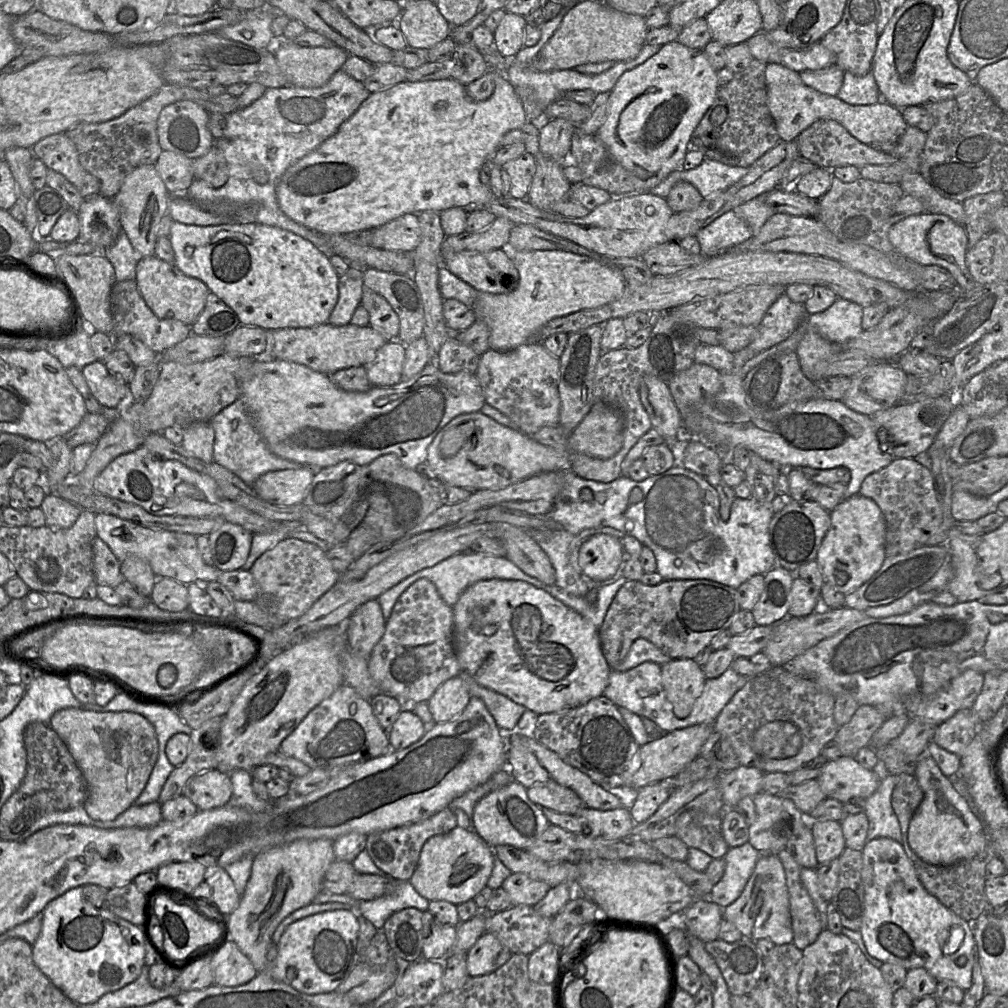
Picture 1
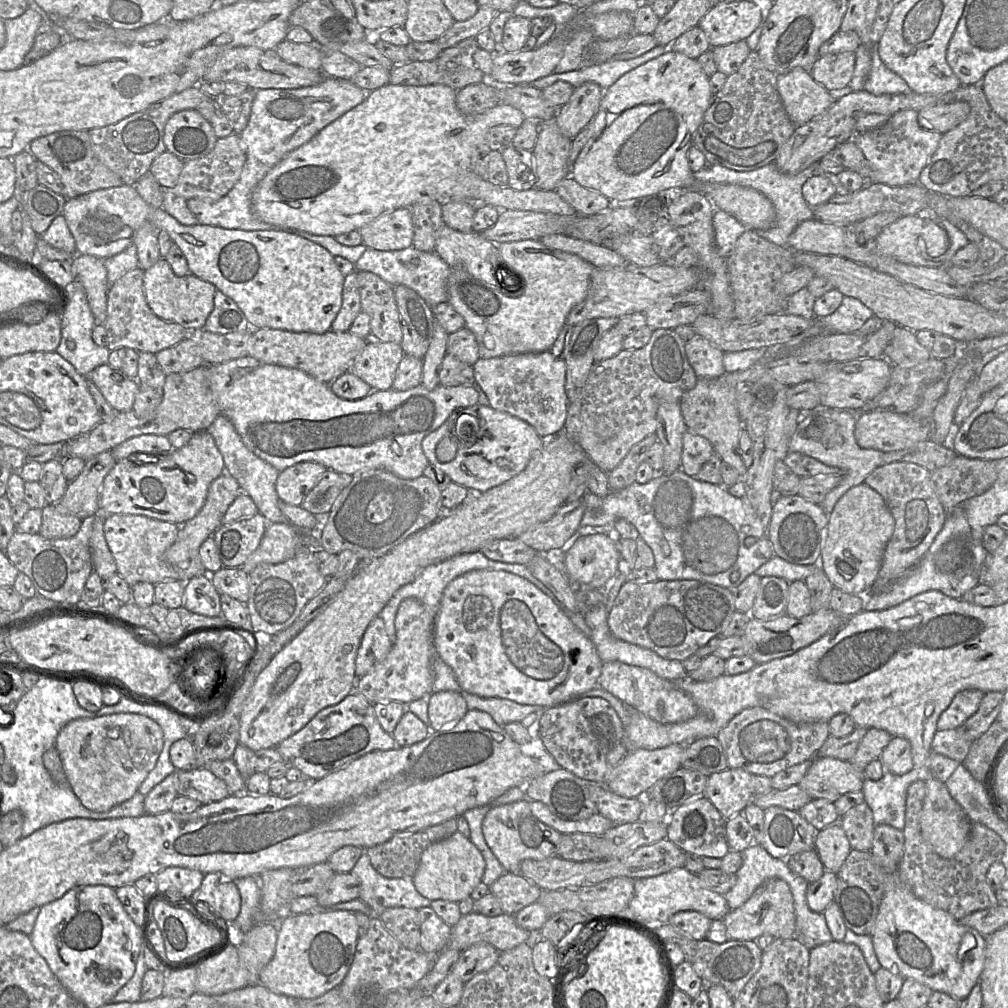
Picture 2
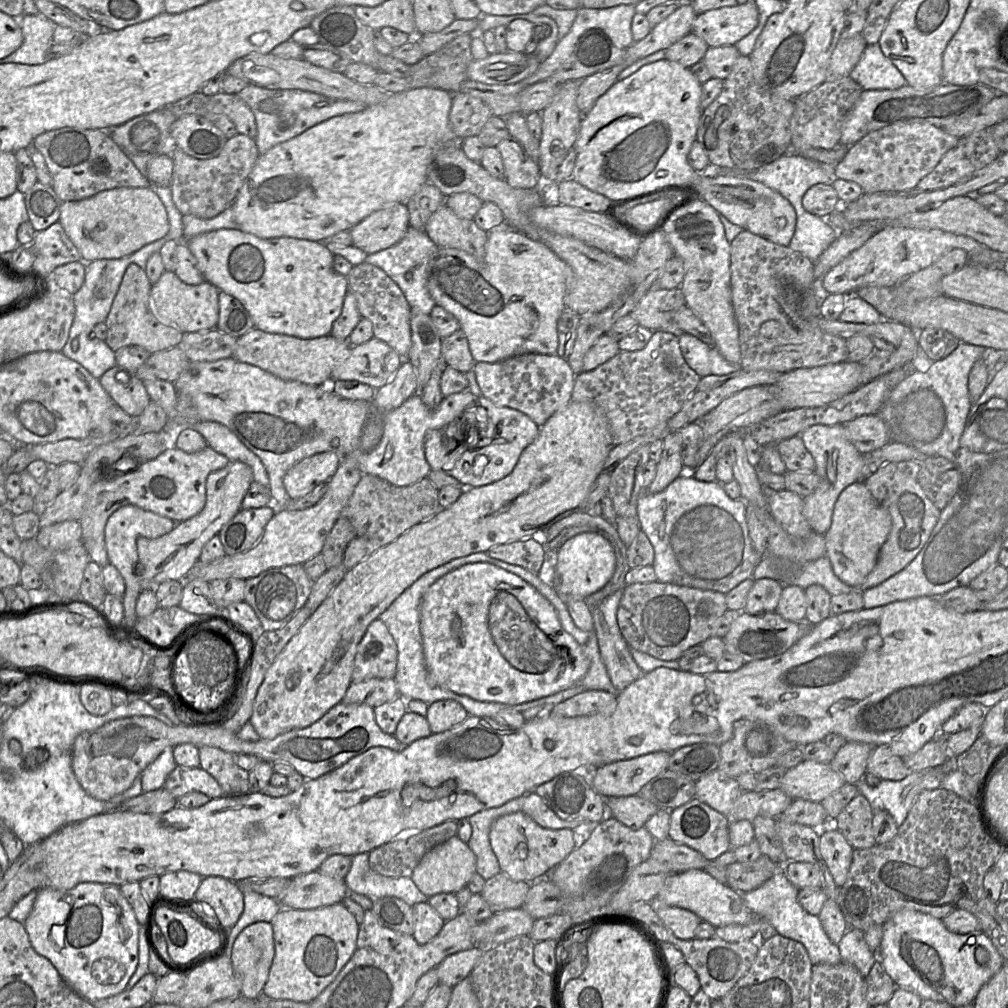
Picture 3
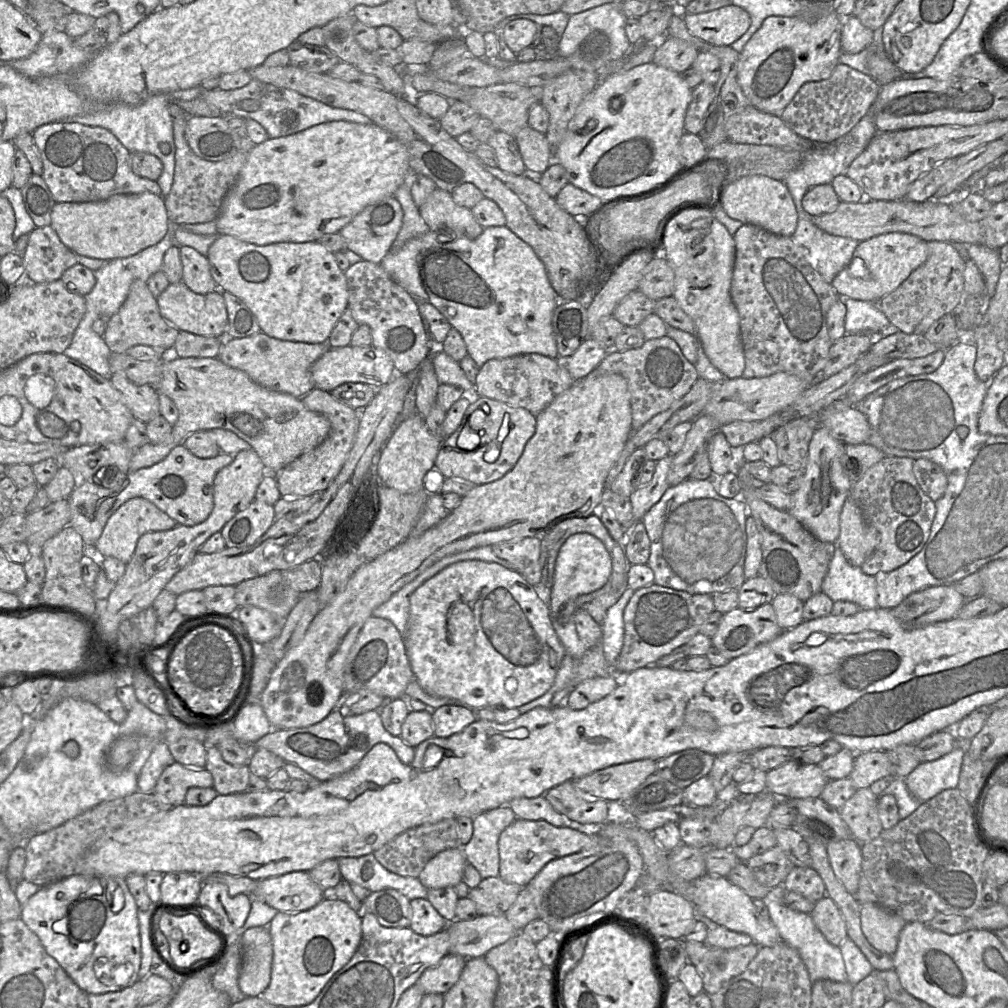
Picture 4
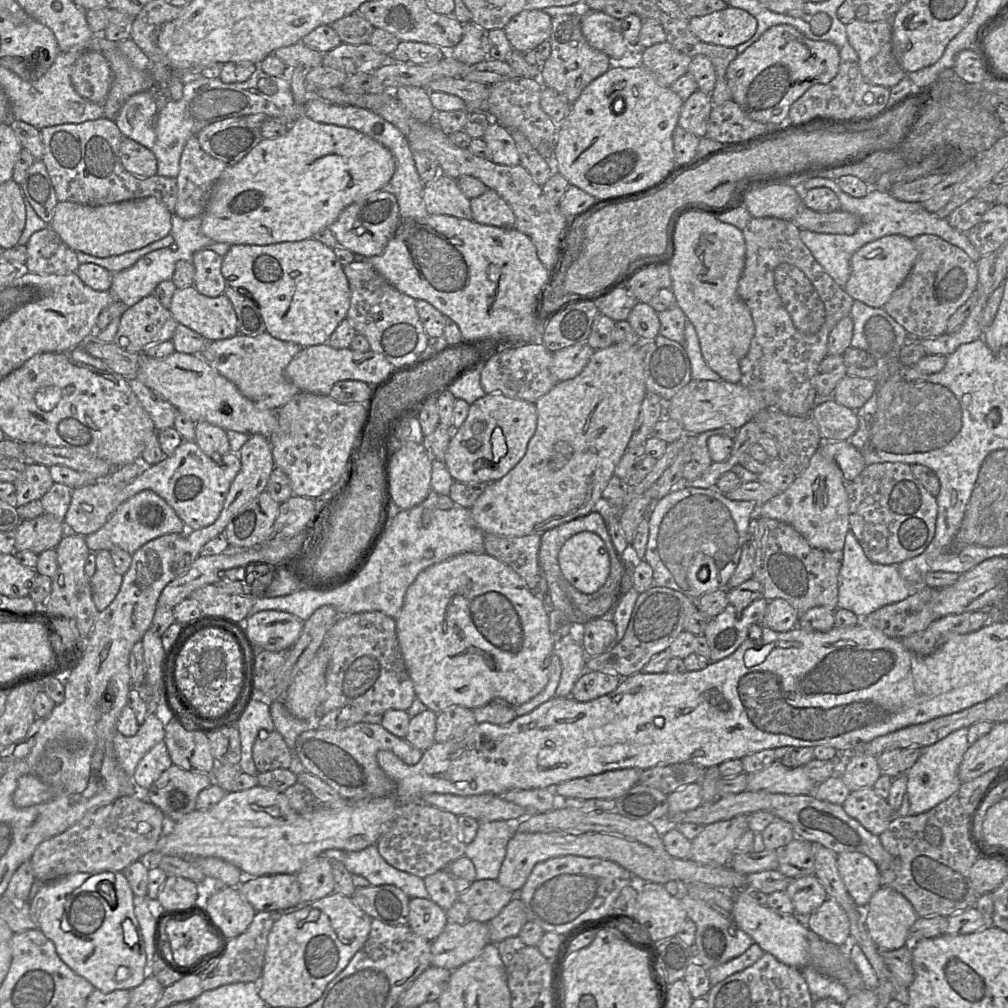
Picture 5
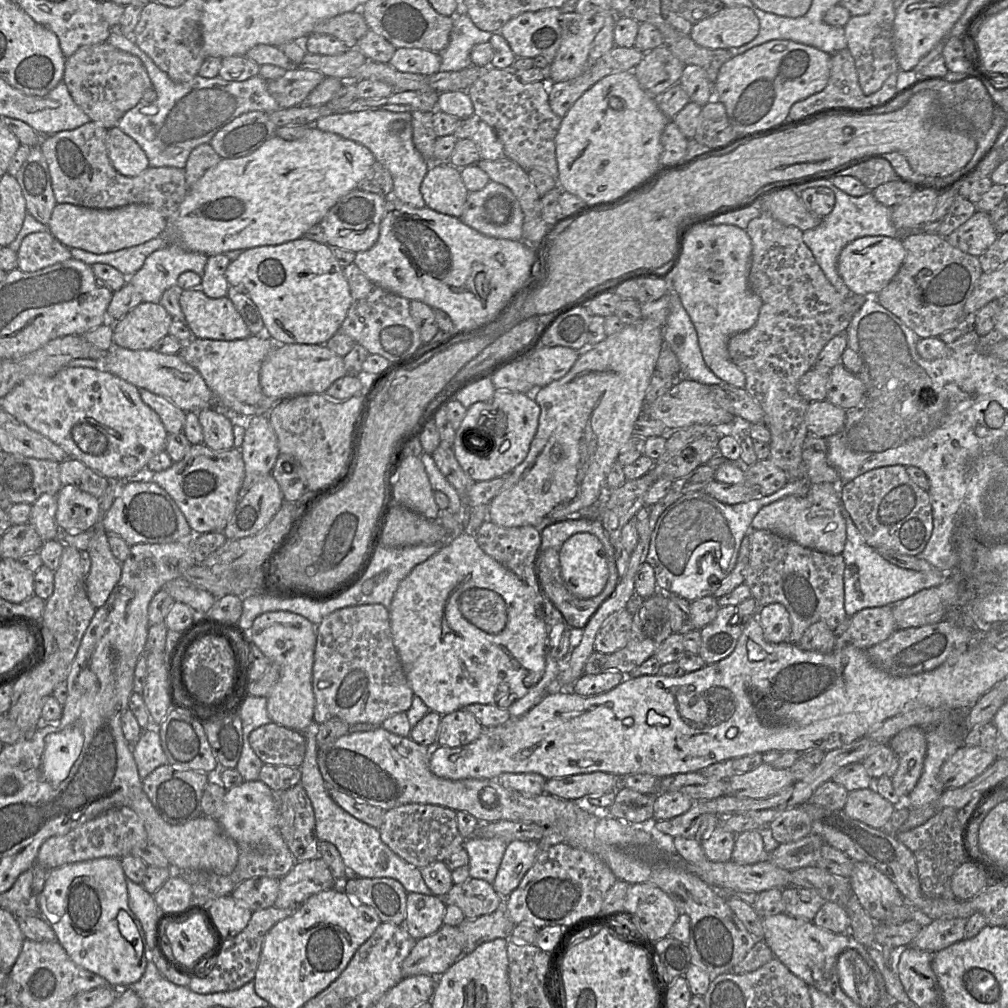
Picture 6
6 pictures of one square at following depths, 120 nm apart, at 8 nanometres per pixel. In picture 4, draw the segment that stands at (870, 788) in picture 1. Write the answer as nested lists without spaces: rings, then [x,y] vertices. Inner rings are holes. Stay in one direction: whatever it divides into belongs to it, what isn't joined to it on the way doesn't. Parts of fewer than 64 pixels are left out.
[[[791,759],[767,772],[766,790],[779,799],[819,797],[828,782],[818,765]]]

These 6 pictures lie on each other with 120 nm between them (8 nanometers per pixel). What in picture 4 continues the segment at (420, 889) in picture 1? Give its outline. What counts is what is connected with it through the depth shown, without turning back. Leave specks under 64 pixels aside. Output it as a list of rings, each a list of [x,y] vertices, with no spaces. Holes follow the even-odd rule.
[[[462,847],[446,849],[427,862],[418,879],[427,889],[454,887],[462,881],[466,864]]]

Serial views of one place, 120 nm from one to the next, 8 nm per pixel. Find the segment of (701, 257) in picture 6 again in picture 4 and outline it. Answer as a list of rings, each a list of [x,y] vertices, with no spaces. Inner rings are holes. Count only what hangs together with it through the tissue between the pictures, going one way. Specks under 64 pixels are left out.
[[[685,209],[666,225],[661,254],[675,274],[673,296],[694,321],[706,356],[728,379],[742,377],[745,368],[739,314],[730,294],[735,252],[734,237],[707,210]]]

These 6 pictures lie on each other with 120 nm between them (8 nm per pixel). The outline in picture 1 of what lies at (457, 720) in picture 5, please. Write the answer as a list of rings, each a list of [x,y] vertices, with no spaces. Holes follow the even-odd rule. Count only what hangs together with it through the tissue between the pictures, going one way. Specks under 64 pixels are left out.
[[[460,677],[445,681],[427,702],[434,723],[448,722],[460,715],[470,698],[468,687]]]

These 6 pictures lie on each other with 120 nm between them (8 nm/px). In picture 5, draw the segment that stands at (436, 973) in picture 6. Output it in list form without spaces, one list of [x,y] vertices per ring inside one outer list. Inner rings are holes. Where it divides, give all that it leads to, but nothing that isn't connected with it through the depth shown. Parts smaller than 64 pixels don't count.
[[[469,919],[463,924],[448,920],[440,935],[431,941],[431,965],[453,971],[475,958],[490,943],[487,923]]]

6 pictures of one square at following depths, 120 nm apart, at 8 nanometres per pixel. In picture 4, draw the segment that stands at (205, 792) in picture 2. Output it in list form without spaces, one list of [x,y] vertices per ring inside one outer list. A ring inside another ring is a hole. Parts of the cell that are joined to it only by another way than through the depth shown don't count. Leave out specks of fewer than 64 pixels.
[[[174,762],[159,777],[154,793],[162,795],[173,806],[183,805],[191,787],[213,787],[213,776],[205,768],[192,768]]]

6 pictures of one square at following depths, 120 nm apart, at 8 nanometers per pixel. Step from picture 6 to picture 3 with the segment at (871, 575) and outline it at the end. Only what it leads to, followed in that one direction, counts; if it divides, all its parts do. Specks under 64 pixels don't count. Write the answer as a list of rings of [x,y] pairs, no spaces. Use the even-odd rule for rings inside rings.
[[[826,555],[805,564],[798,571],[795,578],[788,584],[797,585],[803,590],[813,584],[818,584],[824,587],[831,596],[846,594],[857,590],[847,585],[836,576],[831,562]]]

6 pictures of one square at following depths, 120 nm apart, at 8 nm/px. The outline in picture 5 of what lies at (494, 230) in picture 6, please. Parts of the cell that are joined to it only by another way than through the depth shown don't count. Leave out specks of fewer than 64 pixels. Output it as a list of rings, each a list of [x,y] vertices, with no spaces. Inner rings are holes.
[[[487,189],[484,194],[471,199],[470,208],[473,220],[477,223],[514,228],[515,216],[511,207],[492,189]]]

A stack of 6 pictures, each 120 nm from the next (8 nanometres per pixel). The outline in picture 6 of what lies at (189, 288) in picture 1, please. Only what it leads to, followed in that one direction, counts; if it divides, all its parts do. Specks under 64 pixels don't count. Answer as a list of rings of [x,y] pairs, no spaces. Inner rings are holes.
[[[201,289],[182,290],[179,302],[184,322],[199,339],[232,341],[251,335],[248,326],[226,296],[210,298]]]

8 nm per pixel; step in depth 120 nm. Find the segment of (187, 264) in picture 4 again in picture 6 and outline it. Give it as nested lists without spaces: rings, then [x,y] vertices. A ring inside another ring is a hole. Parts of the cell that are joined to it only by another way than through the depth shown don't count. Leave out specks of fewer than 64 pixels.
[[[224,254],[208,257],[200,288],[210,298],[226,297],[230,284],[225,272],[230,264],[229,258]]]

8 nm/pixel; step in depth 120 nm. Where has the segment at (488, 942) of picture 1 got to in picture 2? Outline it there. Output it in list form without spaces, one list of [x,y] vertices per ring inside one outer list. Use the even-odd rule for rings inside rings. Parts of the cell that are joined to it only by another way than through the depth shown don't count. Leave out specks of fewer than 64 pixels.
[[[488,943],[474,944],[461,951],[451,972],[466,983],[475,975],[491,969],[496,964],[499,955],[500,951]]]

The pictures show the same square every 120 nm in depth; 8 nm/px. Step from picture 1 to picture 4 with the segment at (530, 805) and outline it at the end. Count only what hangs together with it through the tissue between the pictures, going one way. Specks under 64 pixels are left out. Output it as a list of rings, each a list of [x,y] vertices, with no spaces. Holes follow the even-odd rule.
[[[516,818],[499,836],[499,876],[520,886],[527,884],[550,861],[598,845],[597,834],[585,834],[571,827],[556,827],[546,821]]]

